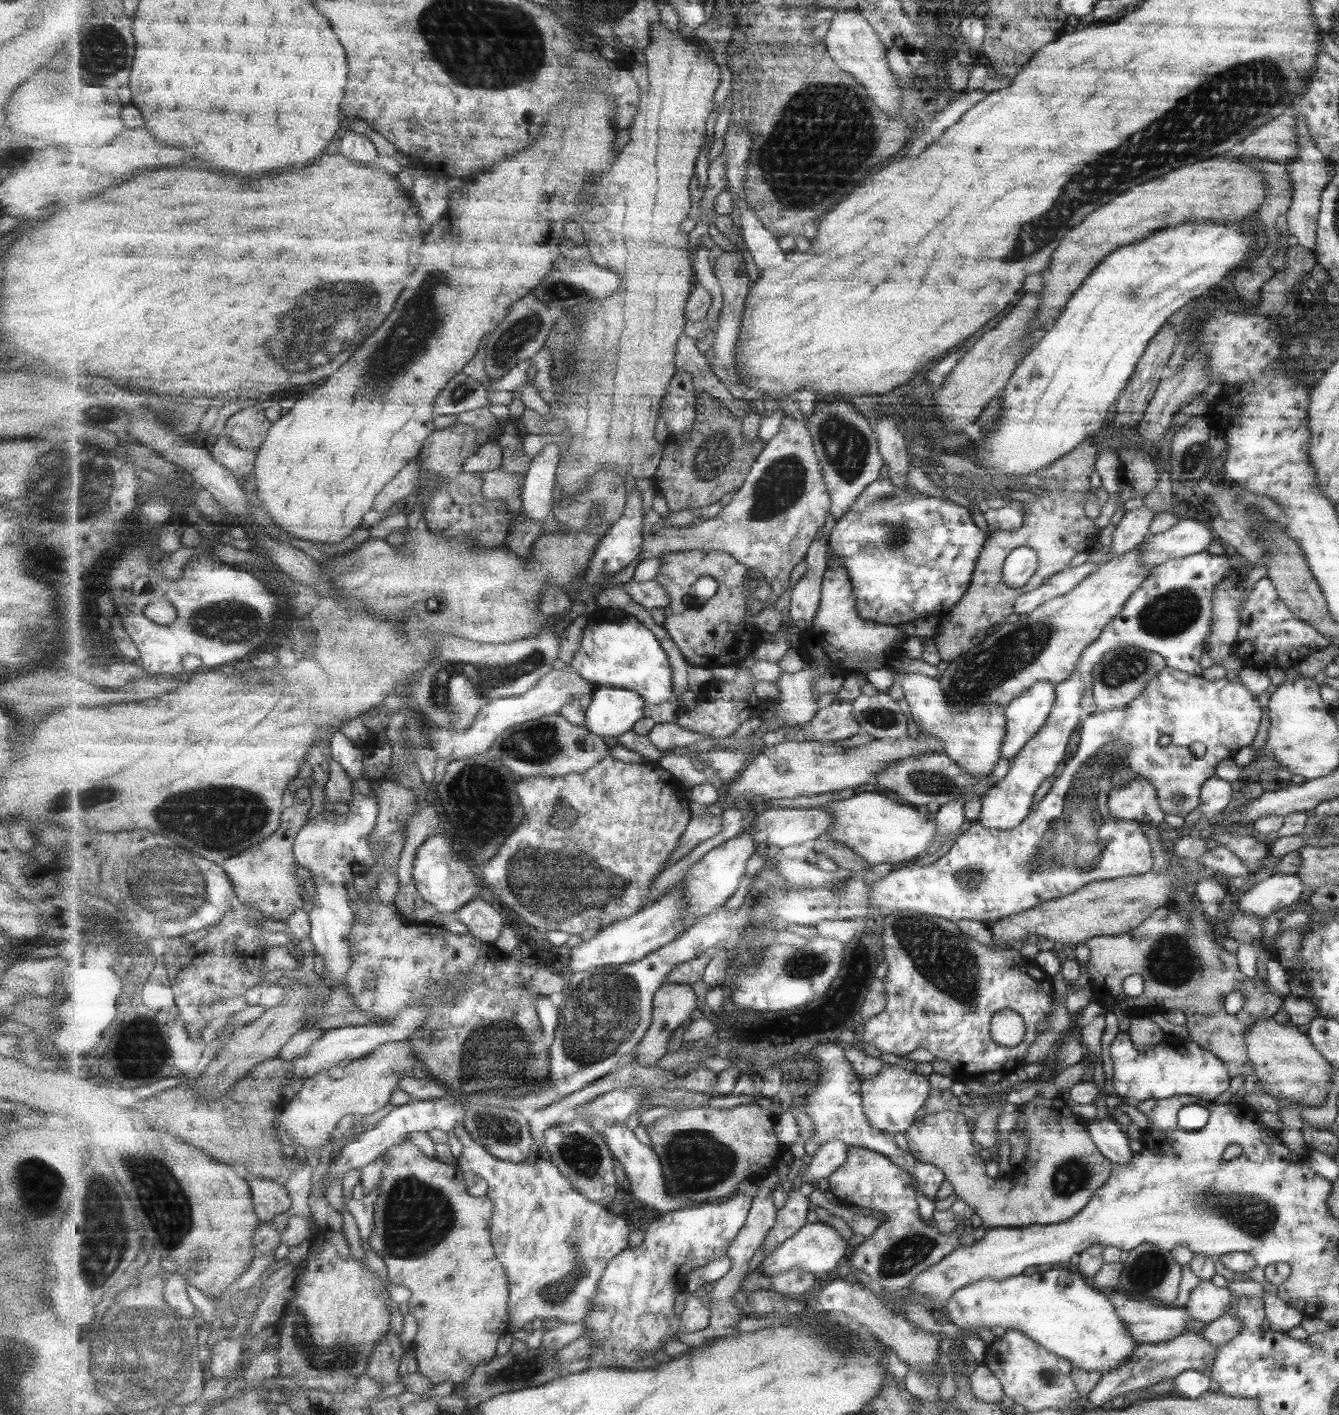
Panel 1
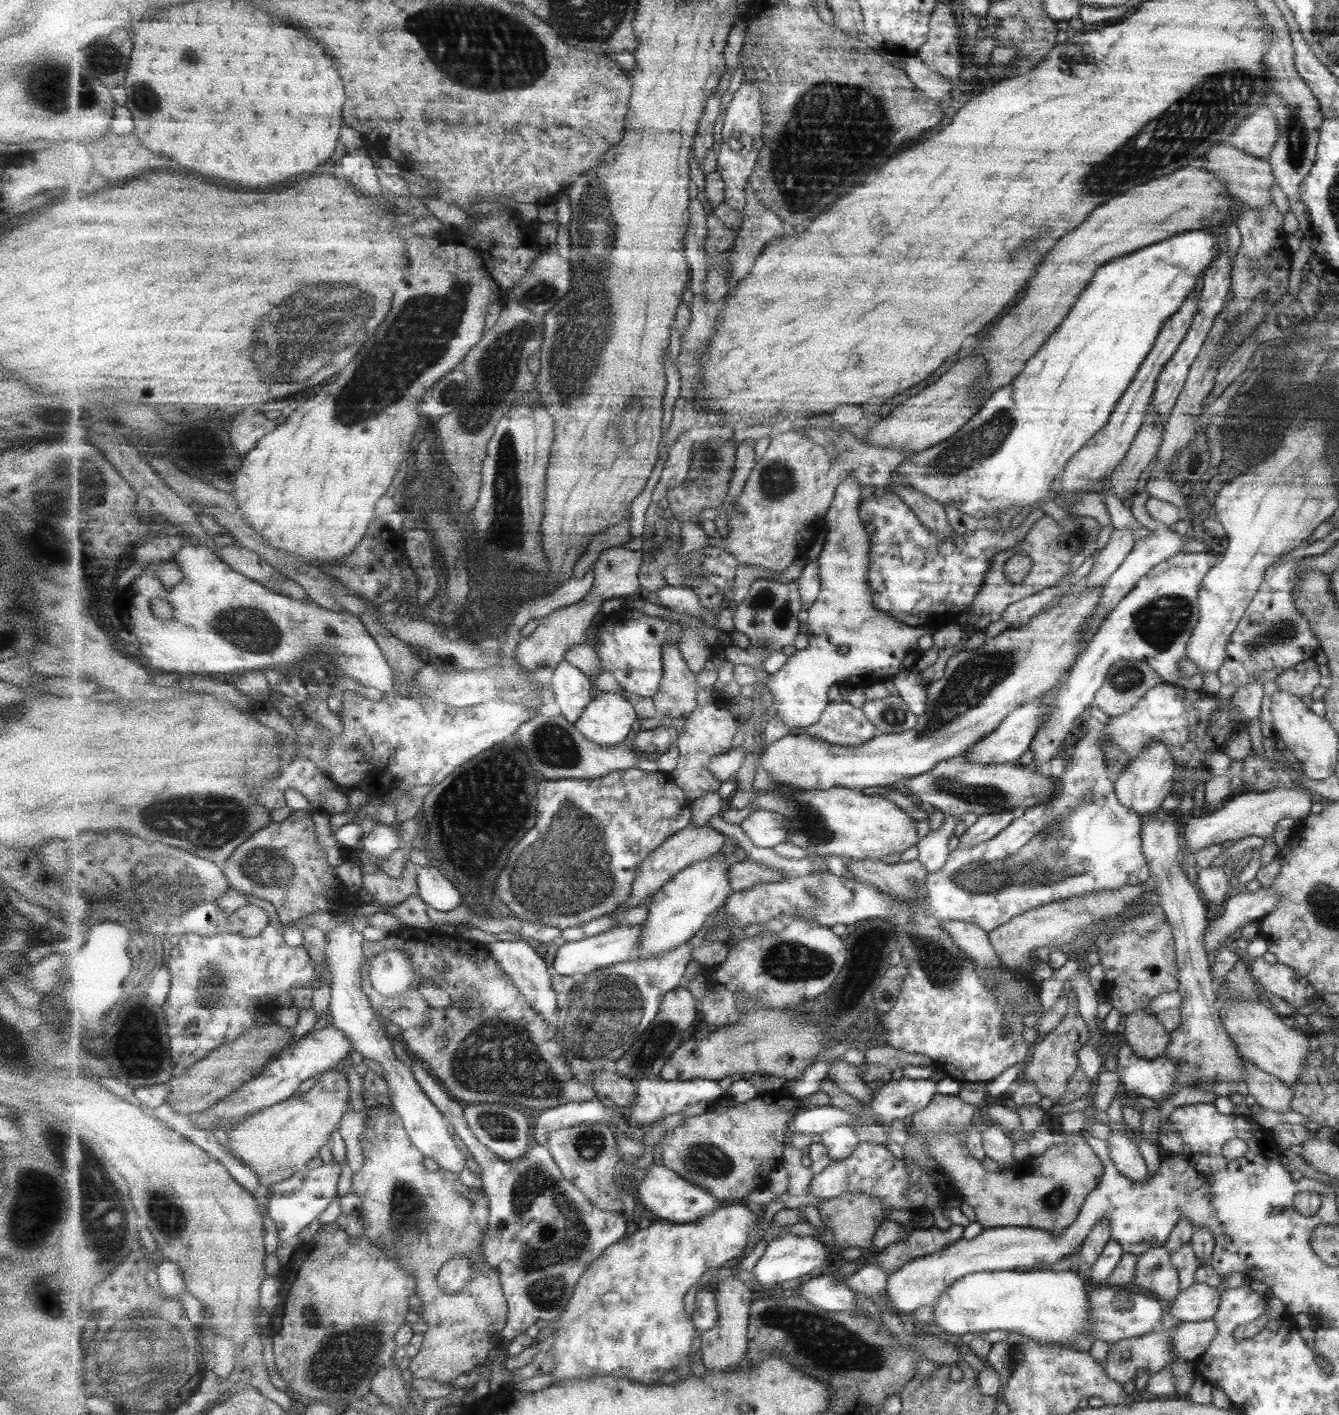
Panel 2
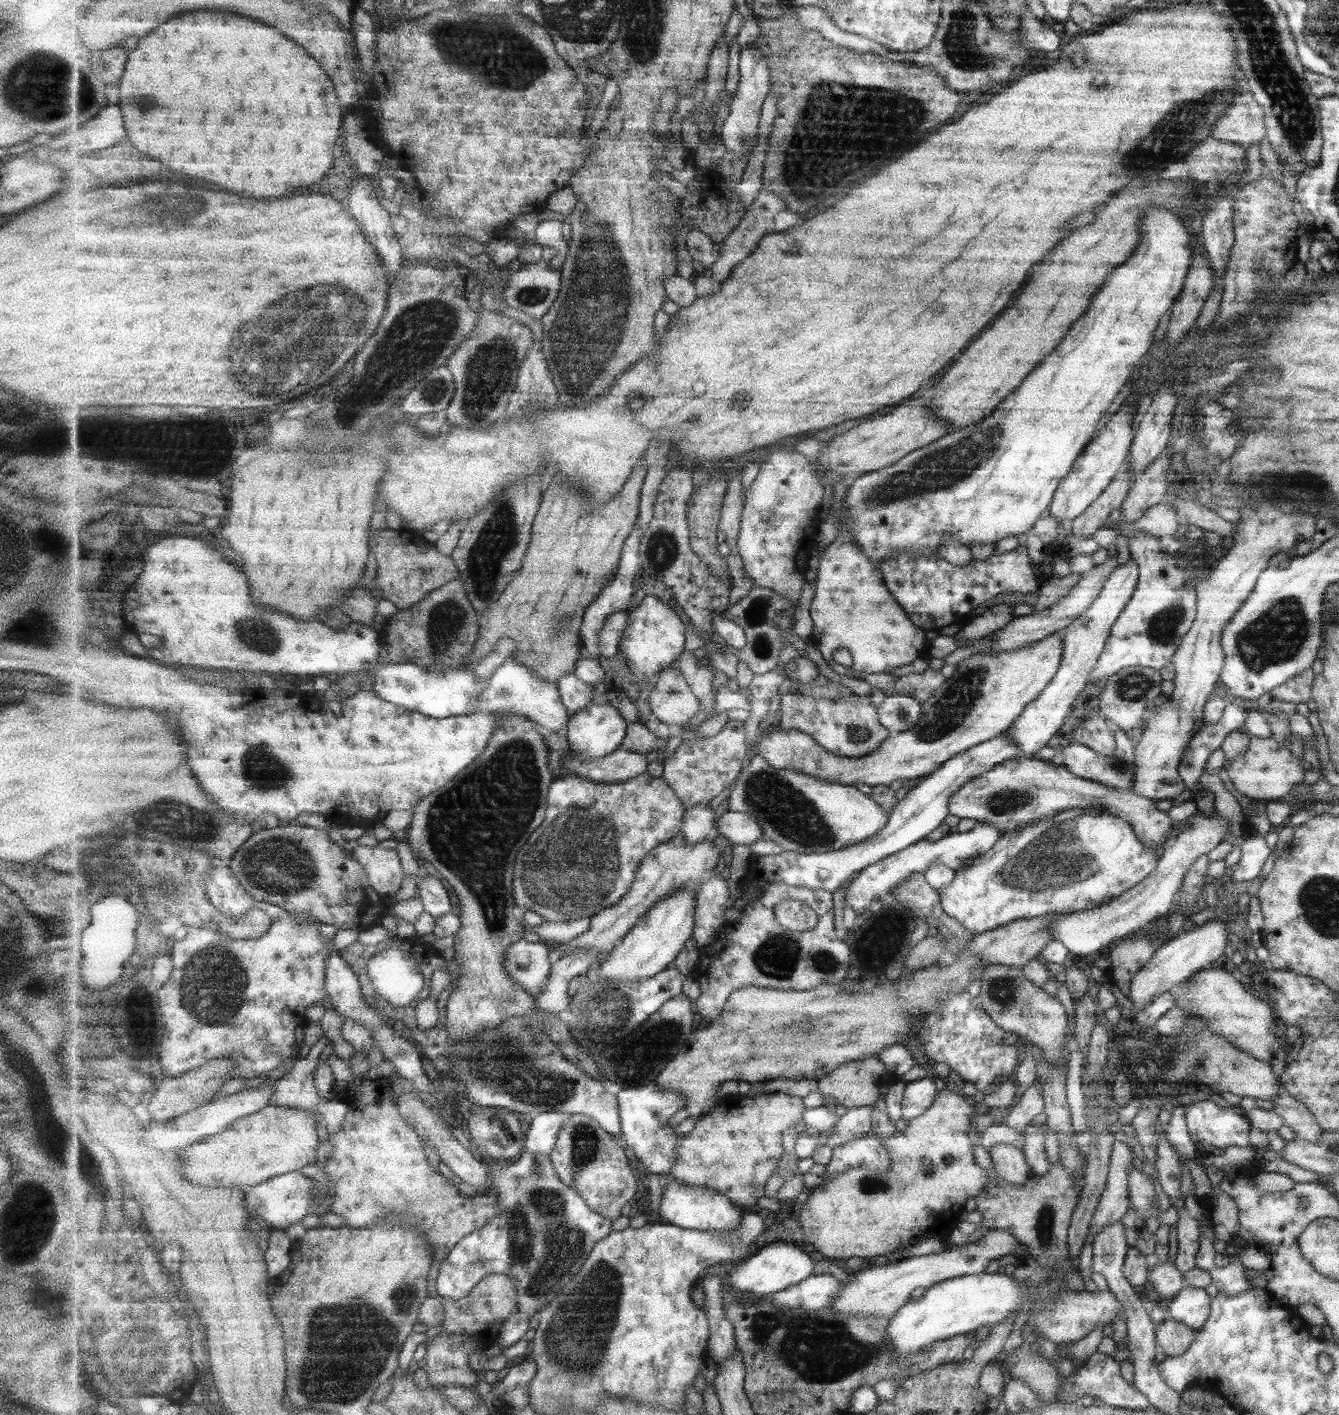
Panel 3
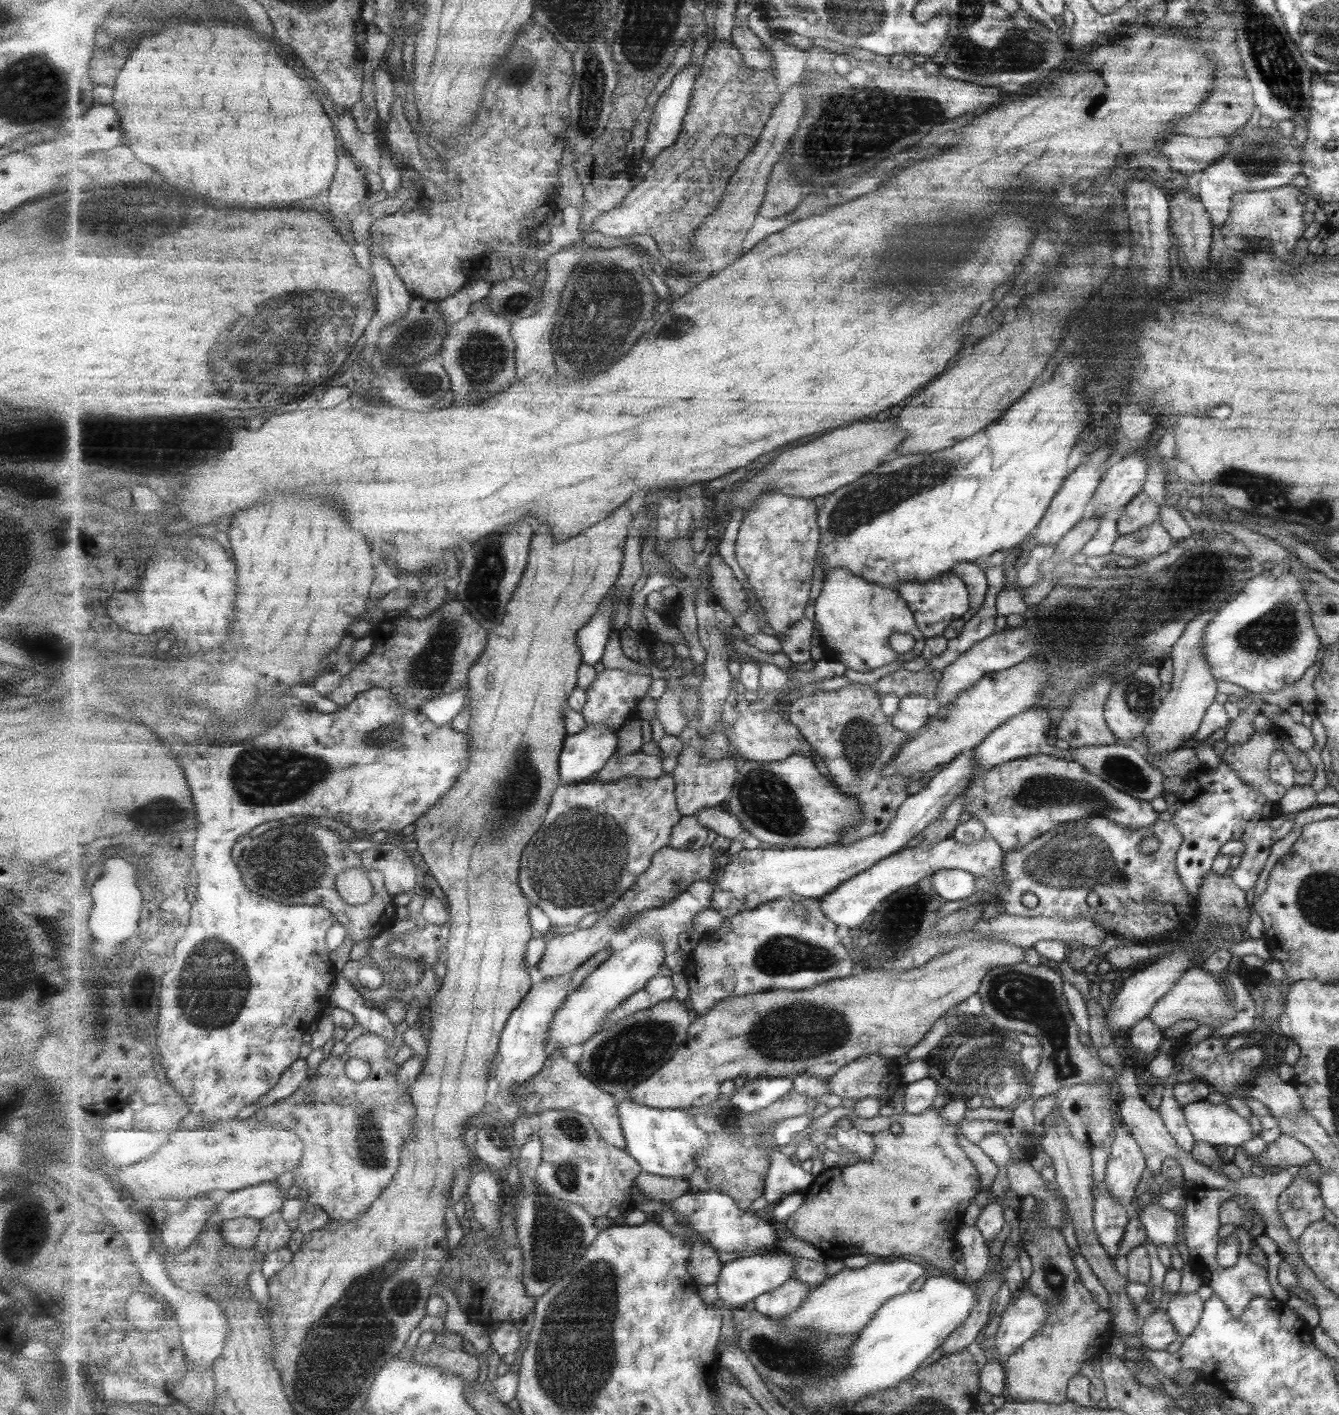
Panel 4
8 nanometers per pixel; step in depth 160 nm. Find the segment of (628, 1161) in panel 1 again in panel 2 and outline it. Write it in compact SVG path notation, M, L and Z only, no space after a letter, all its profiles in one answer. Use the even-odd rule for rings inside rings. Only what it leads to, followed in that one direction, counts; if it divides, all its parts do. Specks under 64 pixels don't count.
M651 1163L647 1167L645 1177L638 1186L639 1199L646 1209L654 1213L661 1221L679 1224L691 1224L699 1222L699 1218L705 1218L709 1214L715 1214L715 1210L721 1208L719 1200L702 1187L695 1186L682 1175L677 1174L667 1166Z

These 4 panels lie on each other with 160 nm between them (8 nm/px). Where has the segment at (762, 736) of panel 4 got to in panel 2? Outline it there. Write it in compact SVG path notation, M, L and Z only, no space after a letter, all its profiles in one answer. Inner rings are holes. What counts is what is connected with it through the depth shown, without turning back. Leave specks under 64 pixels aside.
M1101 587L1075 594L1068 592L1061 596L1055 606L1041 611L1017 628L1007 628L993 638L984 641L976 648L959 651L947 663L943 678L930 684L927 696L927 711L918 718L918 724L912 730L899 734L878 734L871 742L863 746L835 746L822 739L808 735L790 735L771 744L764 745L759 756L759 764L775 779L775 782L795 789L830 790L847 788L862 791L864 788L888 788L901 778L913 778L925 774L951 758L966 755L973 745L981 741L987 734L993 733L1013 710L1020 709L1023 704L1039 698L1052 686L1062 680L1075 662L1084 640L1084 626L1094 616L1100 601Z

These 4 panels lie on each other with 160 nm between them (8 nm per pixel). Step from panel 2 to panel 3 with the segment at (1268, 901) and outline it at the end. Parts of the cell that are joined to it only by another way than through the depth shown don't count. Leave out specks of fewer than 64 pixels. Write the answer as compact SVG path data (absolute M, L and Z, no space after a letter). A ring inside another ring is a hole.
M1218 918L1209 920L1200 927L1188 926L1187 930L1179 932L1167 942L1164 942L1132 977L1129 983L1129 995L1127 998L1135 1008L1143 1008L1150 1003L1151 999L1157 998L1165 990L1175 985L1180 985L1183 980L1195 974L1200 969L1210 967L1214 960L1221 956L1227 946L1230 934L1225 931L1225 921Z

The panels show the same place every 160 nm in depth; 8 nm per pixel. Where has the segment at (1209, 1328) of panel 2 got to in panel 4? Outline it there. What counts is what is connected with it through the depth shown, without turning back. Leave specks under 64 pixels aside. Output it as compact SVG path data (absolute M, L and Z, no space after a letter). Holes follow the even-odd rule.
M1155 1310L1149 1318L1142 1320L1136 1336L1141 1344L1151 1351L1164 1350L1178 1337L1166 1314L1159 1310Z

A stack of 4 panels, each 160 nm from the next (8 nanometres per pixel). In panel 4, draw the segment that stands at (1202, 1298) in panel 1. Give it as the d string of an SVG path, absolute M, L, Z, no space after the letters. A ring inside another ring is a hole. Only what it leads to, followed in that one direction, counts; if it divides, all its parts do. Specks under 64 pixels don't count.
M1196 1292L1184 1295L1175 1294L1175 1298L1167 1302L1165 1314L1179 1338L1185 1338L1193 1331L1202 1314L1202 1308L1203 1301Z

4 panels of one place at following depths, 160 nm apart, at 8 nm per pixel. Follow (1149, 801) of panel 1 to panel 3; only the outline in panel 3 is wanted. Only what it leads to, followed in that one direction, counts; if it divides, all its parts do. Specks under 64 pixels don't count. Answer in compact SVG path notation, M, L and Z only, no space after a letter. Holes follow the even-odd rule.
M1273 500L1257 502L1253 508L1249 508L1249 513L1234 523L1231 548L1223 553L1223 558L1215 564L1215 568L1201 576L1194 586L1196 613L1170 660L1175 671L1173 691L1164 697L1161 706L1145 721L1139 742L1135 744L1135 770L1130 792L1154 802L1172 800L1187 790L1178 776L1177 767L1187 744L1202 726L1201 710L1213 685L1218 683L1224 655L1220 645L1223 627L1249 596L1269 558L1277 552L1292 553L1296 544L1309 540L1314 533L1313 516L1305 512L1281 512Z

